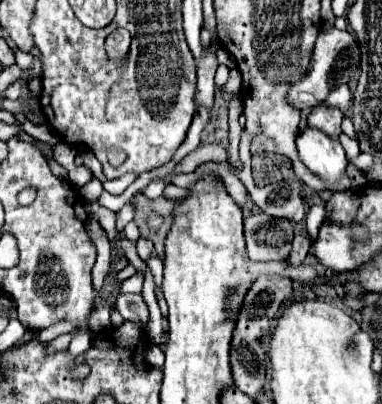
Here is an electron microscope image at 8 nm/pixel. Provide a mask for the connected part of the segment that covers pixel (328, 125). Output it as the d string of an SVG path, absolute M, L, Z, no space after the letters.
M322 103L314 107L314 111L308 115L308 127L324 131L328 137L338 139L342 135L340 123L342 123L342 113L338 109L328 109Z

